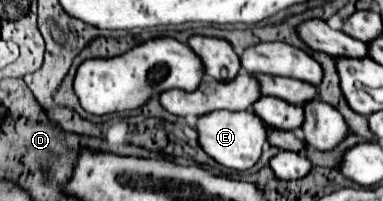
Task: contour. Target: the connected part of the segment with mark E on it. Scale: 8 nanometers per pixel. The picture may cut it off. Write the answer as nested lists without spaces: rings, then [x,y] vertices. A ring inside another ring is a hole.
[[[209,112],[209,116],[199,116],[195,120],[195,130],[199,134],[201,148],[219,164],[233,170],[251,168],[259,160],[263,144],[267,142],[267,128],[255,112]]]

